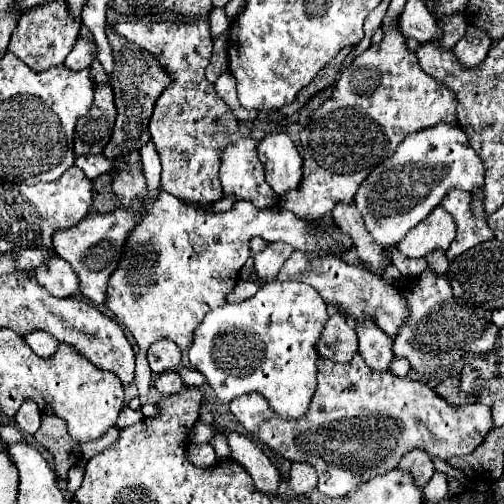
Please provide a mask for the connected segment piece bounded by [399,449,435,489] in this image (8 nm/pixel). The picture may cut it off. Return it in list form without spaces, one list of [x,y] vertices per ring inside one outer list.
[[[421,449],[409,451],[409,453],[401,459],[399,469],[401,469],[401,471],[407,471],[409,475],[413,475],[413,483],[417,483],[419,489],[423,489],[423,487],[429,483],[431,475],[435,473],[433,461],[429,459],[427,453],[421,453]]]

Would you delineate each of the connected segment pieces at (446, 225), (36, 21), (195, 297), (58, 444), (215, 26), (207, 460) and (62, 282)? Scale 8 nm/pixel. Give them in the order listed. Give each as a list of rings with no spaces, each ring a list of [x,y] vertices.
[[[437,207],[413,227],[403,241],[399,241],[397,249],[405,257],[425,257],[433,249],[447,249],[455,237],[455,221],[445,213],[443,207]]]
[[[43,3],[35,5],[33,9],[25,11],[23,17],[19,19],[11,41],[9,41],[9,51],[15,53],[23,63],[27,63],[35,71],[47,71],[53,65],[61,65],[69,51],[73,49],[77,37],[79,37],[81,21],[73,17],[69,7],[65,3]]]
[[[161,191],[159,201],[155,201],[155,205],[147,209],[147,215],[143,217],[141,225],[129,235],[129,241],[125,243],[123,259],[109,279],[109,289],[107,289],[109,297],[105,303],[113,311],[117,321],[131,331],[131,335],[139,345],[134,379],[139,395],[147,395],[151,384],[152,372],[147,361],[147,349],[159,339],[173,341],[181,351],[189,349],[201,319],[209,311],[227,305],[227,295],[237,285],[239,271],[245,265],[245,259],[249,259],[251,237],[259,235],[263,239],[269,239],[269,243],[285,241],[299,251],[315,249],[313,241],[309,241],[309,237],[305,237],[303,233],[305,233],[305,225],[301,225],[301,219],[295,213],[281,207],[255,209],[253,205],[249,205],[249,201],[239,201],[229,211],[203,213],[183,203],[181,199]]]
[[[41,415],[41,427],[33,435],[37,443],[41,443],[55,459],[53,471],[59,479],[65,479],[71,465],[77,465],[81,461],[81,447],[77,441],[73,441],[67,433],[67,425],[57,415]]]
[[[215,7],[215,11],[209,13],[209,25],[211,25],[213,37],[219,37],[223,31],[229,29],[229,19],[221,7]]]
[[[189,443],[187,449],[185,449],[185,455],[197,467],[211,467],[217,461],[215,449],[211,445],[193,445],[193,443]]]
[[[53,257],[49,265],[35,271],[39,285],[43,285],[55,297],[81,297],[79,277],[61,257]]]

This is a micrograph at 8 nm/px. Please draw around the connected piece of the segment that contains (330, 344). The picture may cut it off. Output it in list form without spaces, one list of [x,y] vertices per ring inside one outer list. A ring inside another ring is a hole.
[[[328,304],[327,311],[329,319],[321,339],[317,341],[317,351],[337,363],[345,363],[357,353],[357,333],[353,325],[343,315],[339,315],[337,307]]]

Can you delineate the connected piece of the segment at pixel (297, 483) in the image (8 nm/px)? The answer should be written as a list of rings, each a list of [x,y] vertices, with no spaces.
[[[297,461],[291,465],[289,471],[289,487],[297,493],[297,495],[305,495],[309,491],[313,491],[317,485],[317,473],[313,469],[313,465],[305,463],[305,461]]]

